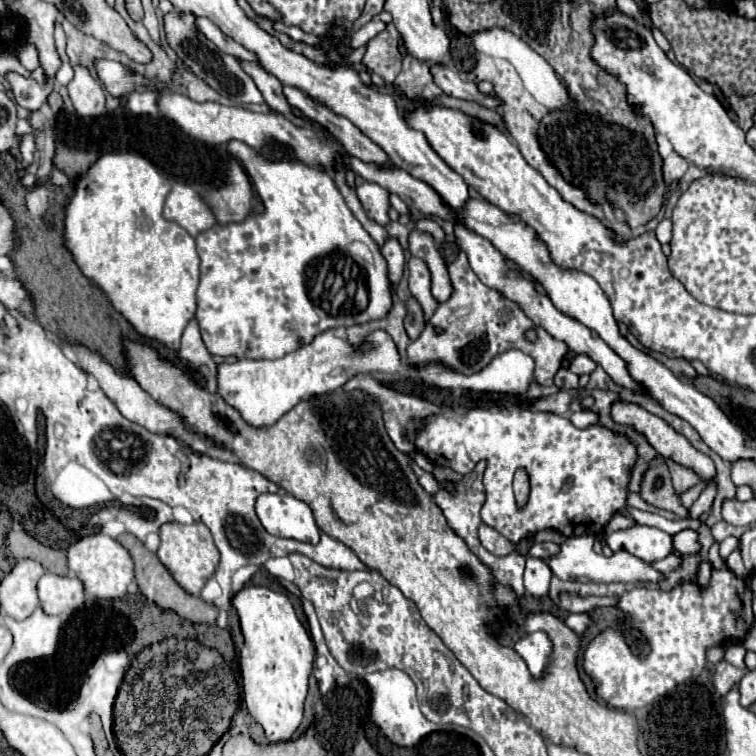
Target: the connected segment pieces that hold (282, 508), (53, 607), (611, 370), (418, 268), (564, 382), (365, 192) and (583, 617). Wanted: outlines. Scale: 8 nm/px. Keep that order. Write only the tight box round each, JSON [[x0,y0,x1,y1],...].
[[257,494,319,544],[37,572,83,614],[453,220,641,390],[407,256,439,322],[555,368,579,390],[357,182,389,226],[565,612,593,634]]

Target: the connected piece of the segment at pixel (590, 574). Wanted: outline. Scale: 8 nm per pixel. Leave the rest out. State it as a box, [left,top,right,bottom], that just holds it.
[545,536,663,582]

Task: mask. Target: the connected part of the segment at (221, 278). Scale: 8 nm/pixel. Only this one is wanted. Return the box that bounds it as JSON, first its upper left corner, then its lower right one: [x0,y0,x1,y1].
[195,140,393,358]

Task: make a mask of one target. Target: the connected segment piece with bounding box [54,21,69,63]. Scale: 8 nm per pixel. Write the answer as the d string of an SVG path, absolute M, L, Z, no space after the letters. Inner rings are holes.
M57 21L55 24L54 38L55 38L55 45L56 45L57 51L59 52L59 55L61 56L62 62L63 63L69 62L69 58L65 52L66 37L59 21Z

